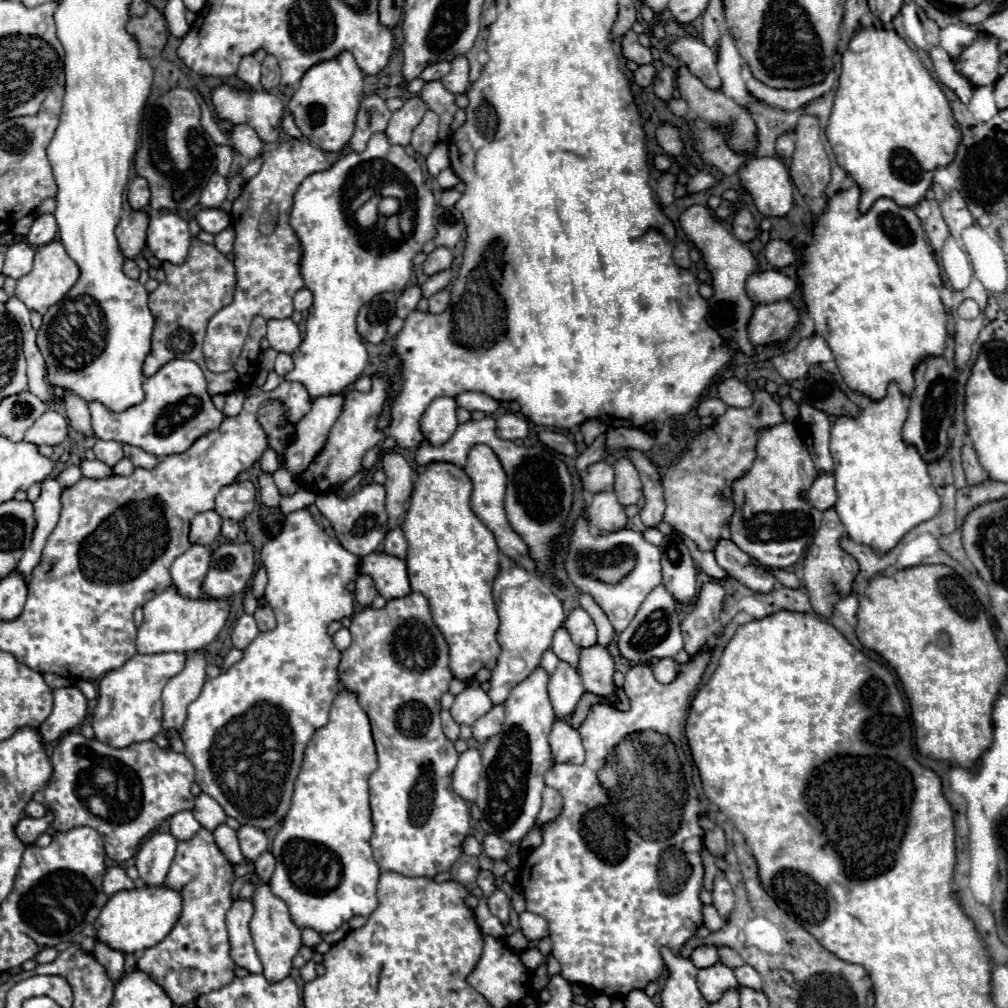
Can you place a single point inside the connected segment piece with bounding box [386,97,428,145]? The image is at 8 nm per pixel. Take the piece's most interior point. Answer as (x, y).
(399, 129)

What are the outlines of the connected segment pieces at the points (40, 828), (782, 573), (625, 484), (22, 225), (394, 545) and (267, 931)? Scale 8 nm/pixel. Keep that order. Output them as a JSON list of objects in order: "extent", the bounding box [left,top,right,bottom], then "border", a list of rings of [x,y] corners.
[{"extent":[16,809,52,845],"border":[[[50,809],[46,811],[44,817],[39,819],[25,816],[16,825],[16,835],[24,845],[32,845],[38,839],[38,835],[42,835],[50,827],[50,823],[52,823],[52,811]]]},{"extent":[752,559,800,589],"border":[[[752,559],[752,565],[756,565],[756,567],[762,567],[764,571],[770,571],[782,585],[786,585],[786,587],[792,587],[792,589],[796,589],[796,587],[800,587],[800,579],[798,579],[798,575],[796,573],[792,573],[792,571],[788,571],[788,569],[768,569],[768,567],[764,567],[764,565],[760,565],[756,559]]]},{"extent":[614,457,642,507],"border":[[[626,457],[618,459],[614,463],[614,473],[616,473],[614,491],[620,499],[620,503],[624,507],[638,503],[638,499],[642,497],[642,481],[640,481],[640,475],[638,475],[636,467],[632,465],[632,461]]]},{"extent":[12,215,34,237],"border":[[[26,215],[24,219],[20,219],[20,221],[16,221],[16,223],[14,223],[14,227],[12,227],[12,231],[14,231],[16,235],[20,235],[20,237],[24,237],[24,235],[28,235],[28,231],[30,231],[30,227],[32,227],[32,223],[34,223],[34,215]]]},{"extent":[382,527,406,559],"border":[[[400,527],[390,529],[390,531],[386,533],[386,539],[384,539],[382,549],[384,549],[388,555],[394,555],[394,557],[400,557],[400,559],[406,557],[406,537],[404,537],[404,533],[402,533]]]},{"extent":[250,875,302,983],"border":[[[254,875],[252,881],[258,885],[258,889],[252,897],[254,917],[250,921],[250,931],[252,931],[256,953],[262,961],[262,965],[264,965],[264,977],[270,983],[276,983],[276,981],[284,979],[292,969],[292,957],[298,953],[298,949],[302,945],[300,927],[292,921],[292,917],[288,913],[288,905],[282,899],[276,899],[276,895],[272,895],[268,885],[262,885],[256,875]]]}]

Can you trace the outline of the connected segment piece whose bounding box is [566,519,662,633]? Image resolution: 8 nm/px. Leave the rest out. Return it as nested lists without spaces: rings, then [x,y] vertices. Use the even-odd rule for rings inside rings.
[[[578,519],[574,525],[574,533],[570,537],[566,571],[572,583],[580,591],[590,593],[596,599],[596,603],[600,603],[600,607],[612,621],[616,633],[622,633],[628,627],[628,623],[634,619],[636,611],[640,609],[648,593],[654,591],[658,585],[662,585],[660,549],[656,545],[650,545],[642,537],[642,533],[632,529],[620,529],[618,533],[610,533],[610,535],[592,535],[588,531],[590,531],[588,523],[584,519]],[[614,567],[624,567],[624,569],[632,567],[632,571],[620,579],[622,571]]]

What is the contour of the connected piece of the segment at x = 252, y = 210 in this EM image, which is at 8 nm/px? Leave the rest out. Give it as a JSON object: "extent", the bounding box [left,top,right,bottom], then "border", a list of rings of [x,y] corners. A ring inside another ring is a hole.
{"extent":[204,139,330,373],"border":[[[292,139],[280,143],[276,149],[266,151],[264,163],[258,175],[246,181],[240,197],[232,203],[232,227],[236,231],[234,241],[234,267],[236,267],[236,293],[234,301],[220,309],[208,323],[204,337],[206,367],[214,373],[232,369],[236,363],[244,339],[248,335],[250,321],[256,315],[268,319],[286,319],[292,315],[292,297],[304,287],[300,275],[300,243],[288,223],[292,197],[304,177],[330,167],[326,153],[306,141]]]}

